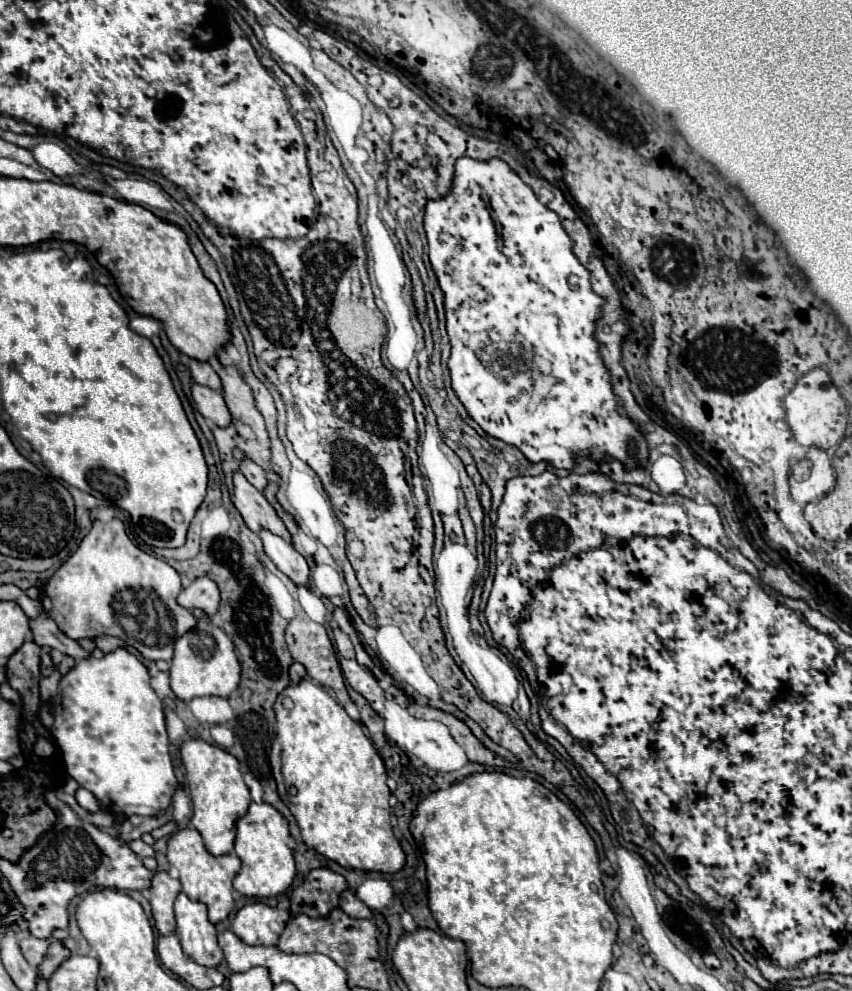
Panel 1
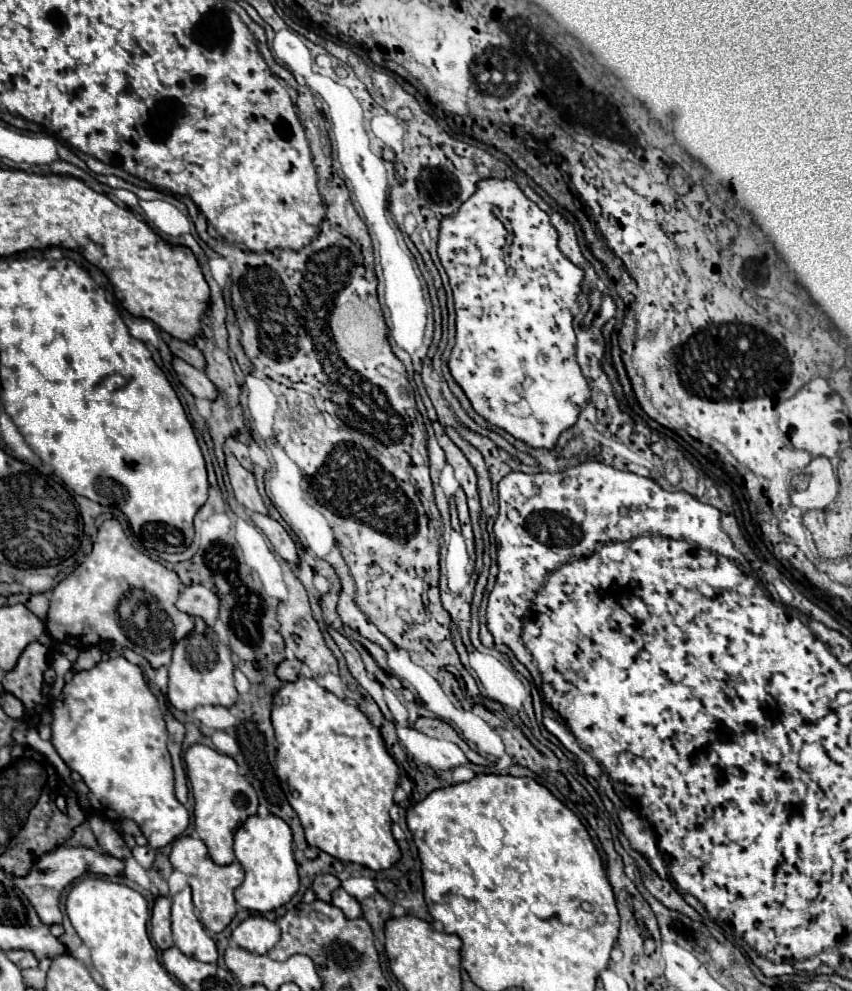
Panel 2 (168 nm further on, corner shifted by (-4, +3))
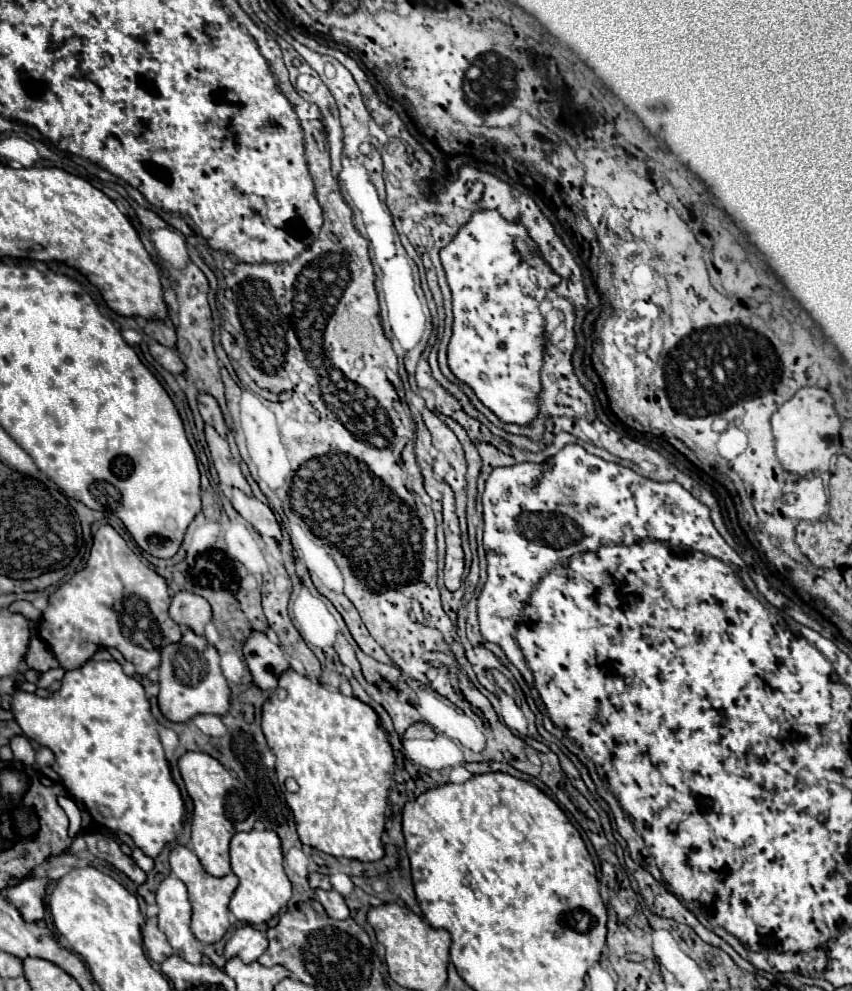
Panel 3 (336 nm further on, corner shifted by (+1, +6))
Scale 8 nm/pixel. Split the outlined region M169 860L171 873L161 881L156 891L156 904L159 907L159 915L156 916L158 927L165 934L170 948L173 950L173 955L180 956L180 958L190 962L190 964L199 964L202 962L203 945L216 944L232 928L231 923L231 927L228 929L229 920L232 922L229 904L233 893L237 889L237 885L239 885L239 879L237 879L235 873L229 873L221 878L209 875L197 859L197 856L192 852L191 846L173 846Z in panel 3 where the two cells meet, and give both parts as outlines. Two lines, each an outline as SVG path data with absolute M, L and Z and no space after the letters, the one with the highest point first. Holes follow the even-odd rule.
M173 846L170 851L169 860L171 873L174 874L174 877L178 878L178 880L181 880L181 882L183 882L183 884L185 884L187 887L188 899L192 907L190 927L195 935L195 938L205 945L216 944L216 942L219 942L219 940L221 940L226 933L230 932L232 928L231 923L230 929L228 929L229 920L232 922L229 904L233 893L237 889L237 885L239 885L237 875L235 875L235 873L229 873L227 876L222 876L221 878L216 878L216 876L209 875L209 873L203 868L201 862L199 862L197 859L197 856L195 856L195 854L192 852L191 846Z
M174 874L169 875L161 881L160 886L156 891L156 904L159 907L157 915L158 927L169 942L170 948L173 950L173 955L180 956L183 960L190 964L199 964L202 961L204 947L191 930L192 907L188 899L187 887L181 880L174 877Z

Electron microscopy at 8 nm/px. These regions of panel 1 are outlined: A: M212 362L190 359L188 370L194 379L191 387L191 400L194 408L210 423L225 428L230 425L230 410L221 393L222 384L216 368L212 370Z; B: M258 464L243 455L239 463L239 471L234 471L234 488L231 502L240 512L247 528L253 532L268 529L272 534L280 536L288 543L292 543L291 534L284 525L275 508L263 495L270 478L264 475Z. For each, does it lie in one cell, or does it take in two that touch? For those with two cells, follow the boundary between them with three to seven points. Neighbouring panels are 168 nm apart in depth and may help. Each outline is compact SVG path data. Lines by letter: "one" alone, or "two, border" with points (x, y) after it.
A: two, border (194, 383), (201, 383), (220, 391)
B: two, border (238, 471), (249, 482), (262, 493)

